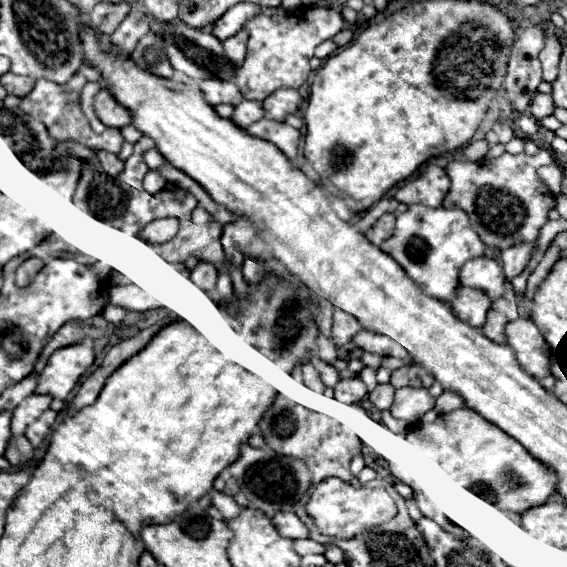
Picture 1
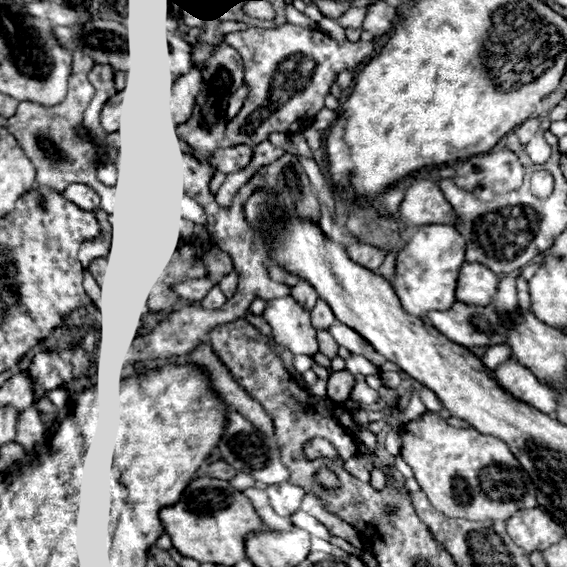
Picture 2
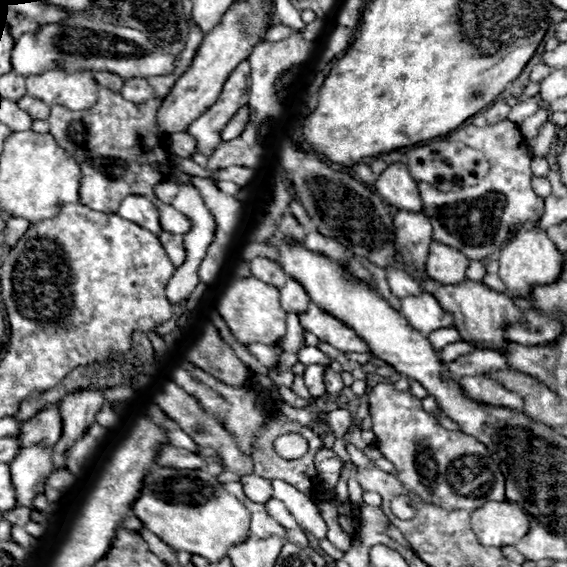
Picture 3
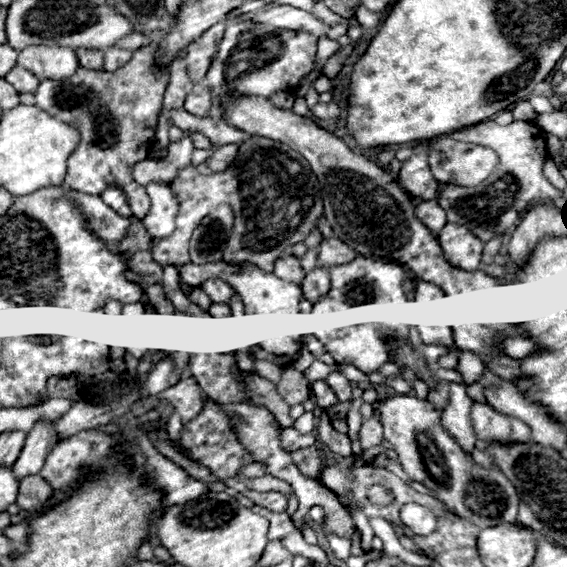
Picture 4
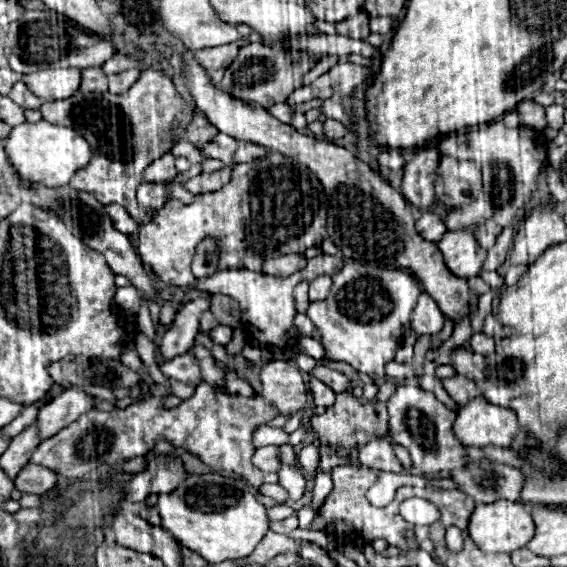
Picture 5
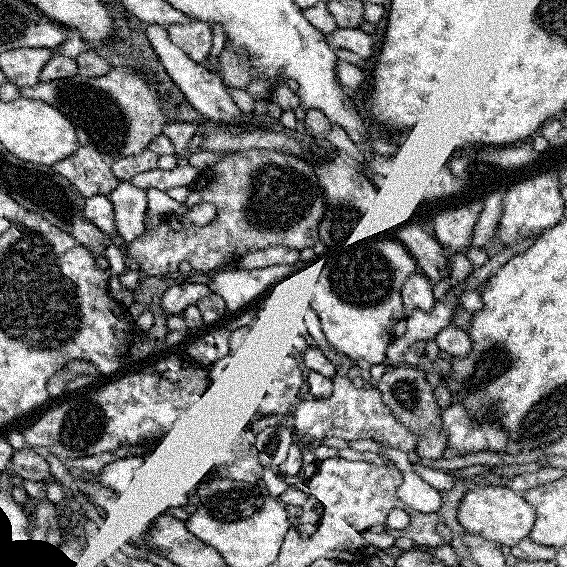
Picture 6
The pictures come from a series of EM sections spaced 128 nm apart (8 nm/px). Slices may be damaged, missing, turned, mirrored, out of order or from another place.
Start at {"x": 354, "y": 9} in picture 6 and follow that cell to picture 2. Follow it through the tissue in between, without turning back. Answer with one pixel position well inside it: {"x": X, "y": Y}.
{"x": 354, "y": 18}

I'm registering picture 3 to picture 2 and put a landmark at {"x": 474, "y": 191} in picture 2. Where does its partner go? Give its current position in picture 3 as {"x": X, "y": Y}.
{"x": 442, "y": 179}

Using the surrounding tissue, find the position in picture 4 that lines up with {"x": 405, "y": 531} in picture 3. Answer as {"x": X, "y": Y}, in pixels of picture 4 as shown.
{"x": 417, "y": 544}

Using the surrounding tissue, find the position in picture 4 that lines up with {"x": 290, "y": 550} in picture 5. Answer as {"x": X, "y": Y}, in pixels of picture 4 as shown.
{"x": 291, "y": 555}

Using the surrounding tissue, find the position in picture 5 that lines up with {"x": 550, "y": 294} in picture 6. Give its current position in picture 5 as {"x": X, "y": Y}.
{"x": 554, "y": 311}

